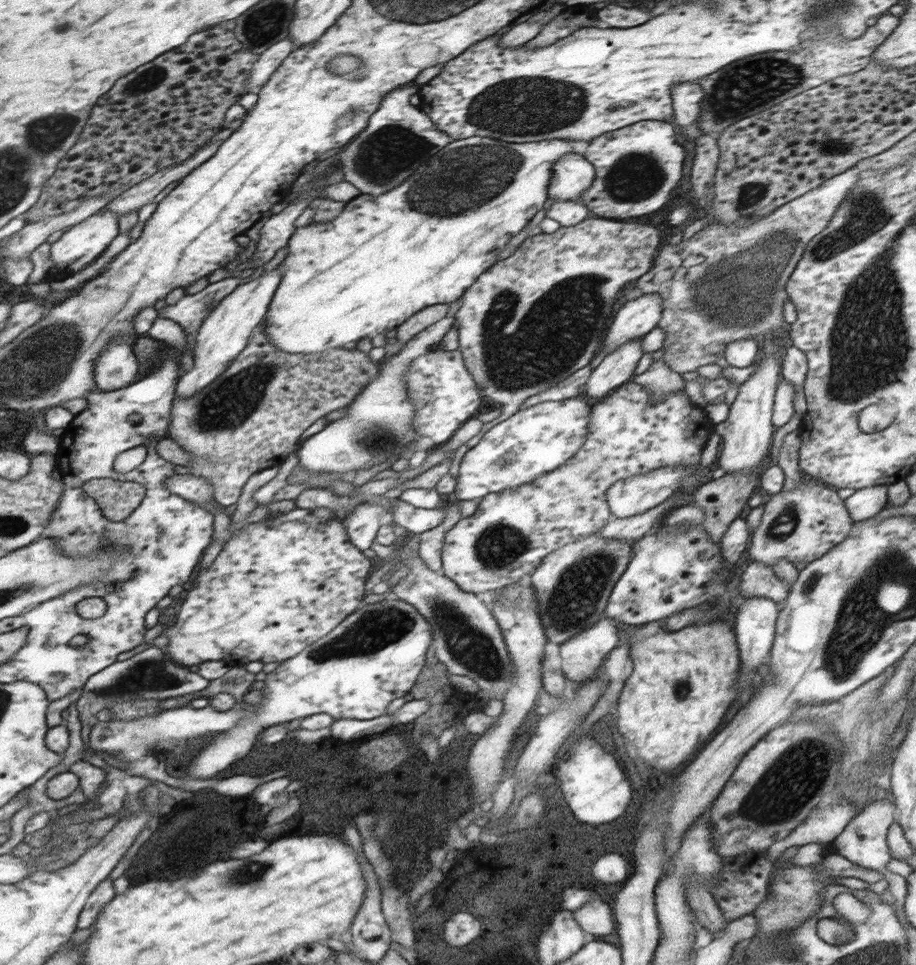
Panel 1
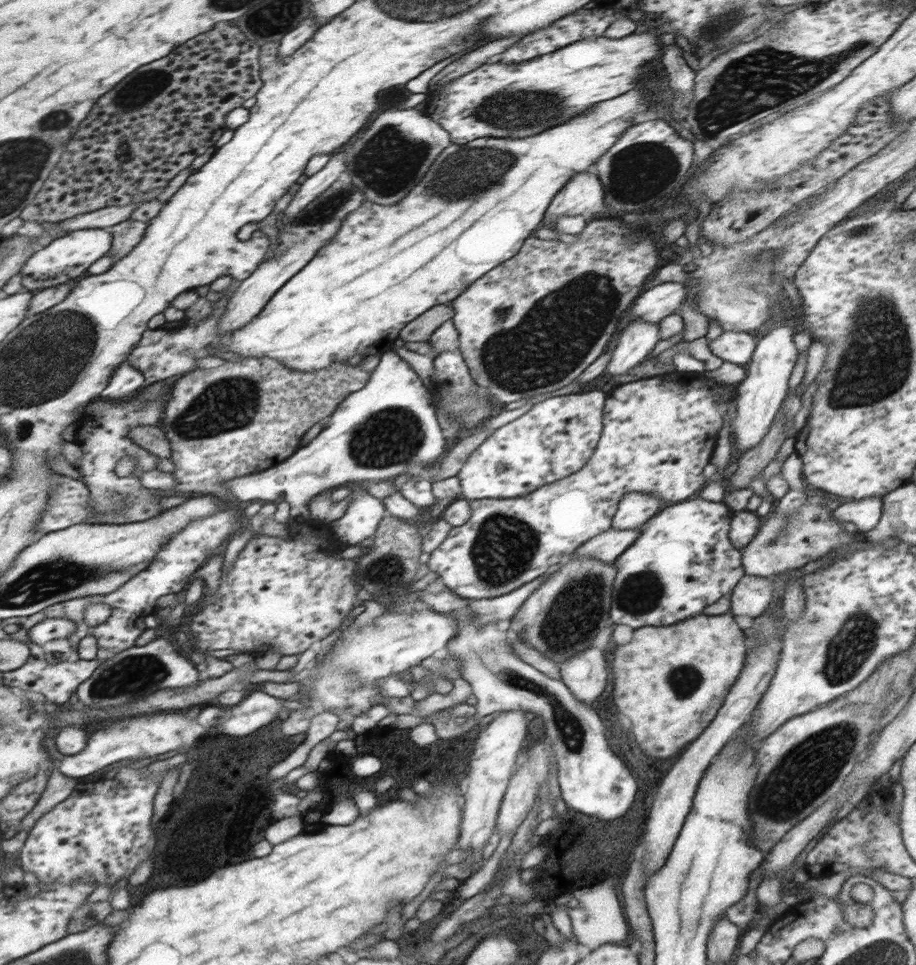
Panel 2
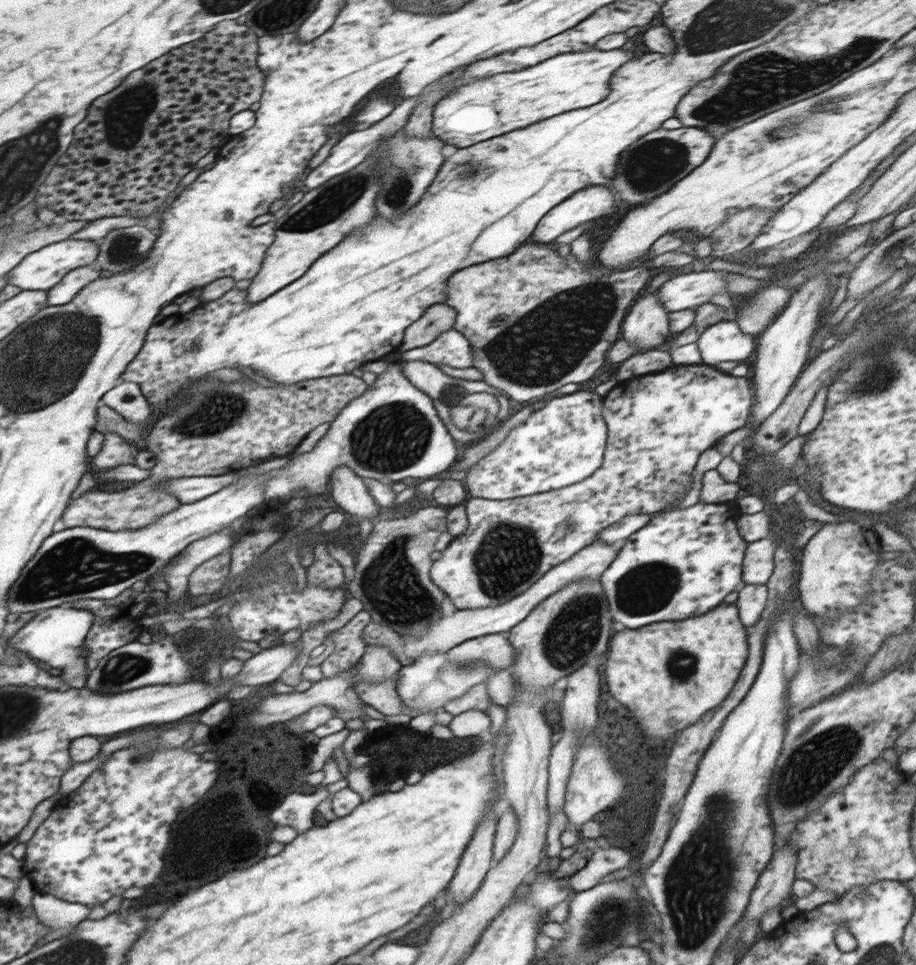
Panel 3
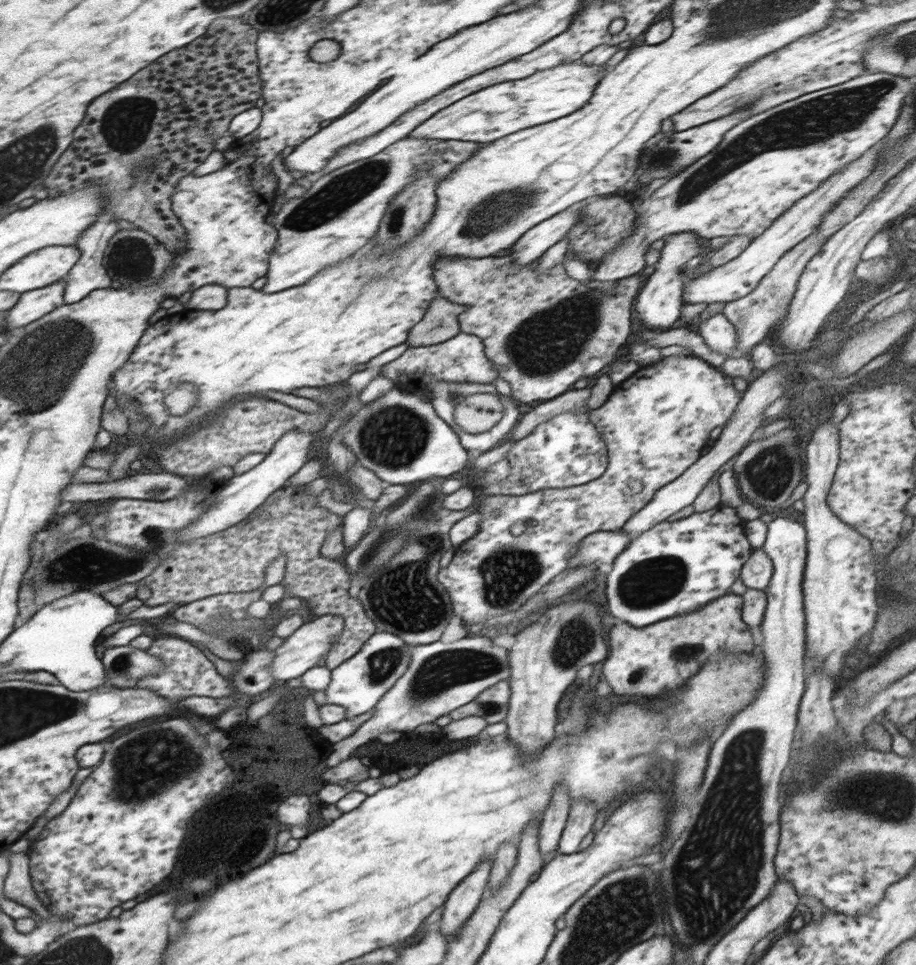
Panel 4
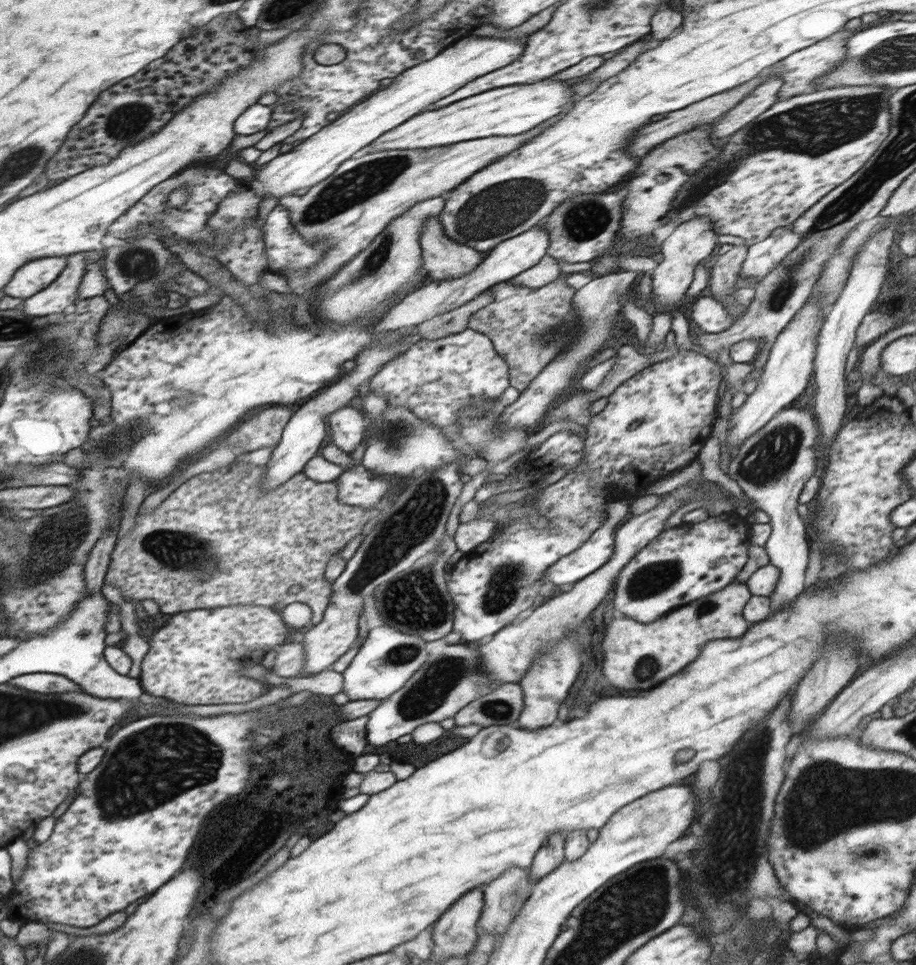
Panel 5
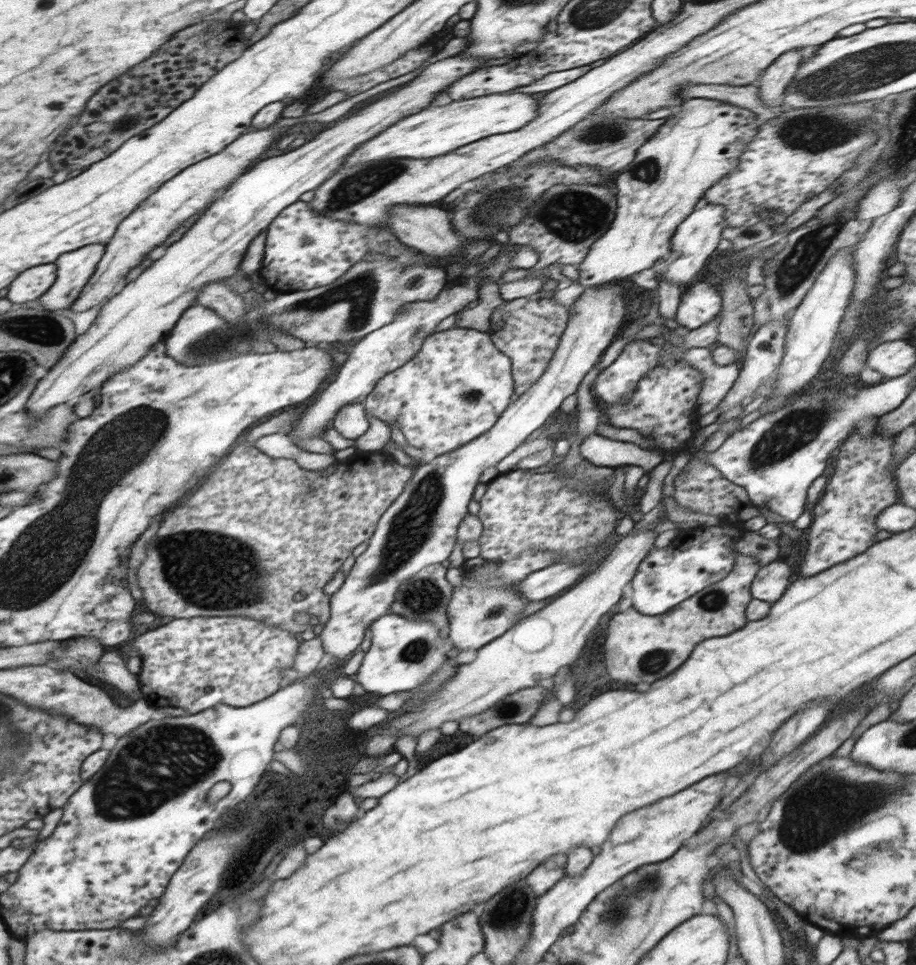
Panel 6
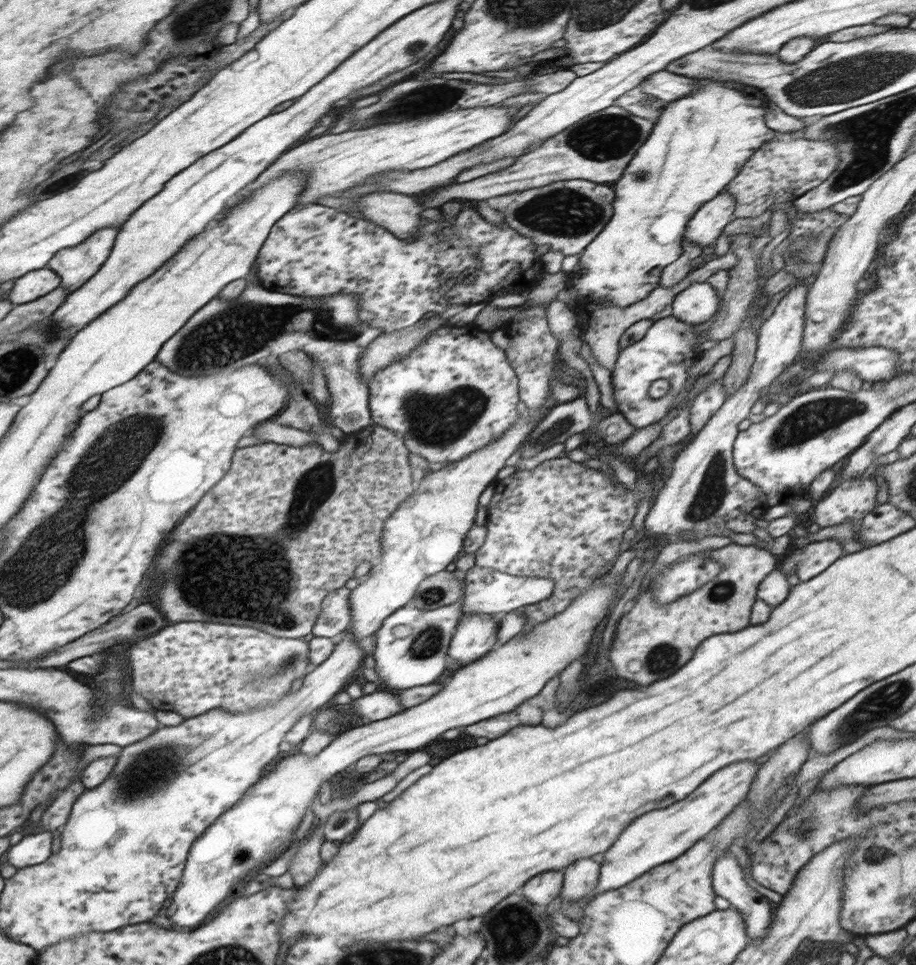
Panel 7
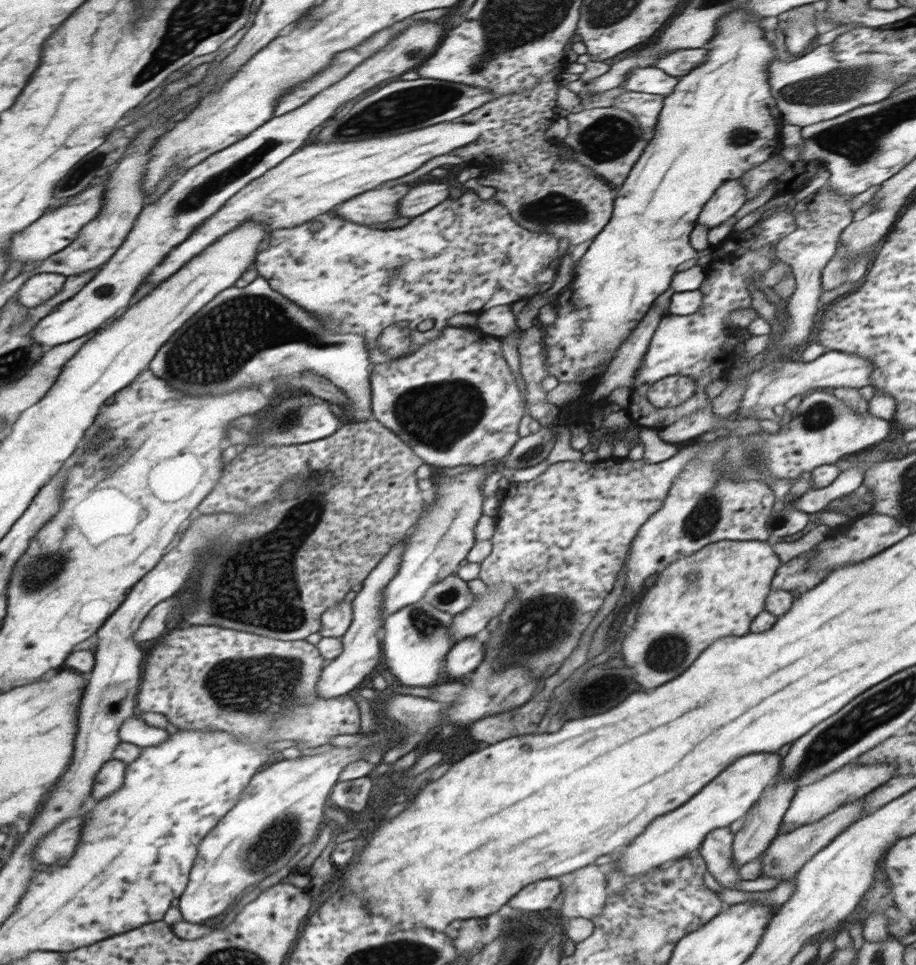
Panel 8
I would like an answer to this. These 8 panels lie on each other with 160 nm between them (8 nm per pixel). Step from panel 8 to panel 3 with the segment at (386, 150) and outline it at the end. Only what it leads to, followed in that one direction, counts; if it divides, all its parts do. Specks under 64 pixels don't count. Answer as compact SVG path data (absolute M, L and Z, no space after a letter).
M591 48L588 52L553 56L520 72L477 78L438 100L433 106L431 131L449 145L466 148L564 112L591 107L608 96L611 76L628 60L630 56L624 50L600 52Z

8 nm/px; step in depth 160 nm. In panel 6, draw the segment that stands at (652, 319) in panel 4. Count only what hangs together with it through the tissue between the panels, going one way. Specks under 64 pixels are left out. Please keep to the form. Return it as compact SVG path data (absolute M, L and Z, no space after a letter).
M707 204L692 211L692 214L683 220L682 224L679 224L671 238L670 252L672 255L679 255L678 259L657 267L658 277L677 285L688 284L706 266L710 254L718 248L718 242L720 242L725 226L725 208L721 204Z

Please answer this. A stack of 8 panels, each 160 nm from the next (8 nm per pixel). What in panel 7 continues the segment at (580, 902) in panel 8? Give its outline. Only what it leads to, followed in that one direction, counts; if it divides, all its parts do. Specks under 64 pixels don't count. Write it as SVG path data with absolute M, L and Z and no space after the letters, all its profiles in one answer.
M581 858L563 869L563 887L559 898L563 902L577 902L587 898L599 881L601 864Z

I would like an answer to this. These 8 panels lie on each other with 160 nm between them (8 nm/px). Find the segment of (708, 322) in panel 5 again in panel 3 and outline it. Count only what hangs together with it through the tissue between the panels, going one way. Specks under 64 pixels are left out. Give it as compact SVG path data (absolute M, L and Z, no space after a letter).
M720 321L702 331L697 340L703 363L741 362L757 348L754 337L744 334L736 321Z

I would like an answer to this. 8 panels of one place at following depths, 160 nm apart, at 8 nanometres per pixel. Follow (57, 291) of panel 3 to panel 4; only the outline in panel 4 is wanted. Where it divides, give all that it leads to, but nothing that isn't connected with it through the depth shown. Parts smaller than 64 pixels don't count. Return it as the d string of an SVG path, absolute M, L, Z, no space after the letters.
M101 219L81 234L75 245L82 254L66 276L66 303L80 302L93 290L113 286L103 267L103 255L109 240L118 231L114 220Z

